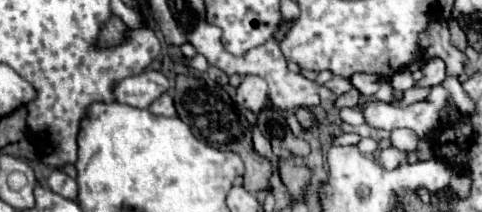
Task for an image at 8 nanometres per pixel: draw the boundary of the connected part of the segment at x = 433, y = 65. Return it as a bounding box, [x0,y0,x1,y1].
[416,57,446,87]

